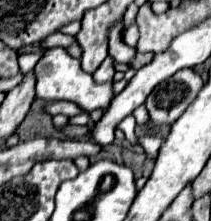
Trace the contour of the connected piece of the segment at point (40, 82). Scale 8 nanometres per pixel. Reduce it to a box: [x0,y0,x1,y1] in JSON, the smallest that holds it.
[35,48,115,114]

